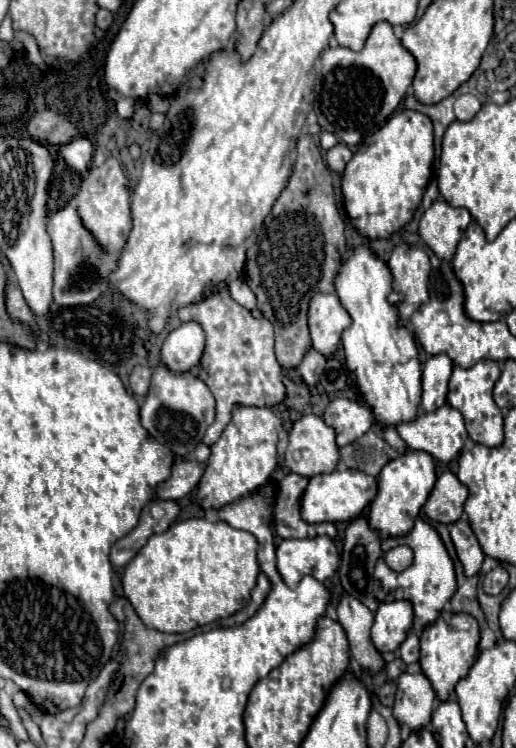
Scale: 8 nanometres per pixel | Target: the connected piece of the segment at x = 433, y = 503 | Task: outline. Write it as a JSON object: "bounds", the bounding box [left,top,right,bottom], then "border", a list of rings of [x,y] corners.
{"bounds":[424,470,468,524],"border":[[[446,470],[438,476],[430,498],[424,504],[424,512],[430,520],[442,522],[442,524],[452,524],[460,520],[462,516],[462,506],[464,500],[468,498],[468,488],[460,484],[454,472]]]}

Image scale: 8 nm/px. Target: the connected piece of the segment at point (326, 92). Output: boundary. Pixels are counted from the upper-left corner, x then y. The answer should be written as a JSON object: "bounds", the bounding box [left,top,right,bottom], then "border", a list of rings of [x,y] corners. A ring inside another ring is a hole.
{"bounds":[314,22,416,146],"border":[[[378,22],[372,28],[360,52],[342,46],[328,48],[320,58],[320,82],[314,84],[314,112],[318,124],[348,146],[360,144],[364,136],[376,132],[376,128],[380,128],[396,110],[412,84],[414,74],[416,60],[396,38],[392,24],[388,22]]]}

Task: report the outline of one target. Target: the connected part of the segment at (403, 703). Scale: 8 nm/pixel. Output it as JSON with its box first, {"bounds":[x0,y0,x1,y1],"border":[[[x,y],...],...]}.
{"bounds":[394,672,436,732],"border":[[[402,672],[396,684],[398,684],[394,702],[396,720],[400,720],[400,724],[410,726],[412,732],[416,732],[416,728],[428,726],[432,708],[436,704],[436,692],[426,674]]]}

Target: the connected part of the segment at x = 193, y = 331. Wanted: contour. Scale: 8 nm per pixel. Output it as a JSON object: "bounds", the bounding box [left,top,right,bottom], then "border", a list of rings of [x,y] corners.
{"bounds":[160,322,206,372],"border":[[[182,322],[164,340],[160,360],[164,360],[168,368],[180,368],[180,372],[186,372],[200,364],[204,346],[206,336],[202,326],[198,322]]]}

